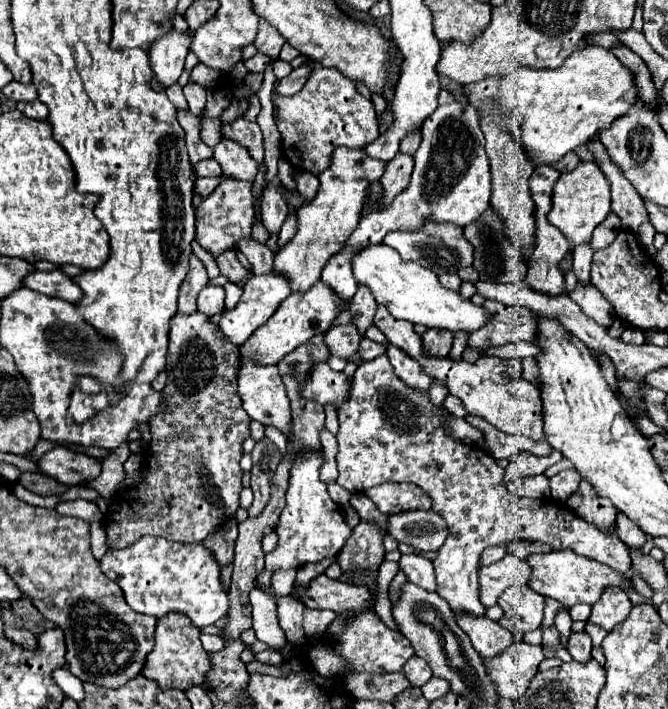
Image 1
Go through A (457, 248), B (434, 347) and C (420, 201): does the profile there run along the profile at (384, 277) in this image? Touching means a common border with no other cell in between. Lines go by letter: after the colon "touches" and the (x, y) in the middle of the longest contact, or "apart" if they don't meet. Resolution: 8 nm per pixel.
A: touches (410, 261)
B: touches (441, 327)
C: touches (366, 245)

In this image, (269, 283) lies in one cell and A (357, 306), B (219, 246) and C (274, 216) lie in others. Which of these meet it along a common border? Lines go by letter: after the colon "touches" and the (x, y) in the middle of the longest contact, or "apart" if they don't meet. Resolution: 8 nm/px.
A: apart
B: apart
C: apart

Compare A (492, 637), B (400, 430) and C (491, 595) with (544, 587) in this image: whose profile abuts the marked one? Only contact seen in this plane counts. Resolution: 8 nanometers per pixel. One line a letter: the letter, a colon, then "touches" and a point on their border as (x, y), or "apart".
A: apart
B: touches (590, 558)
C: touches (531, 572)

